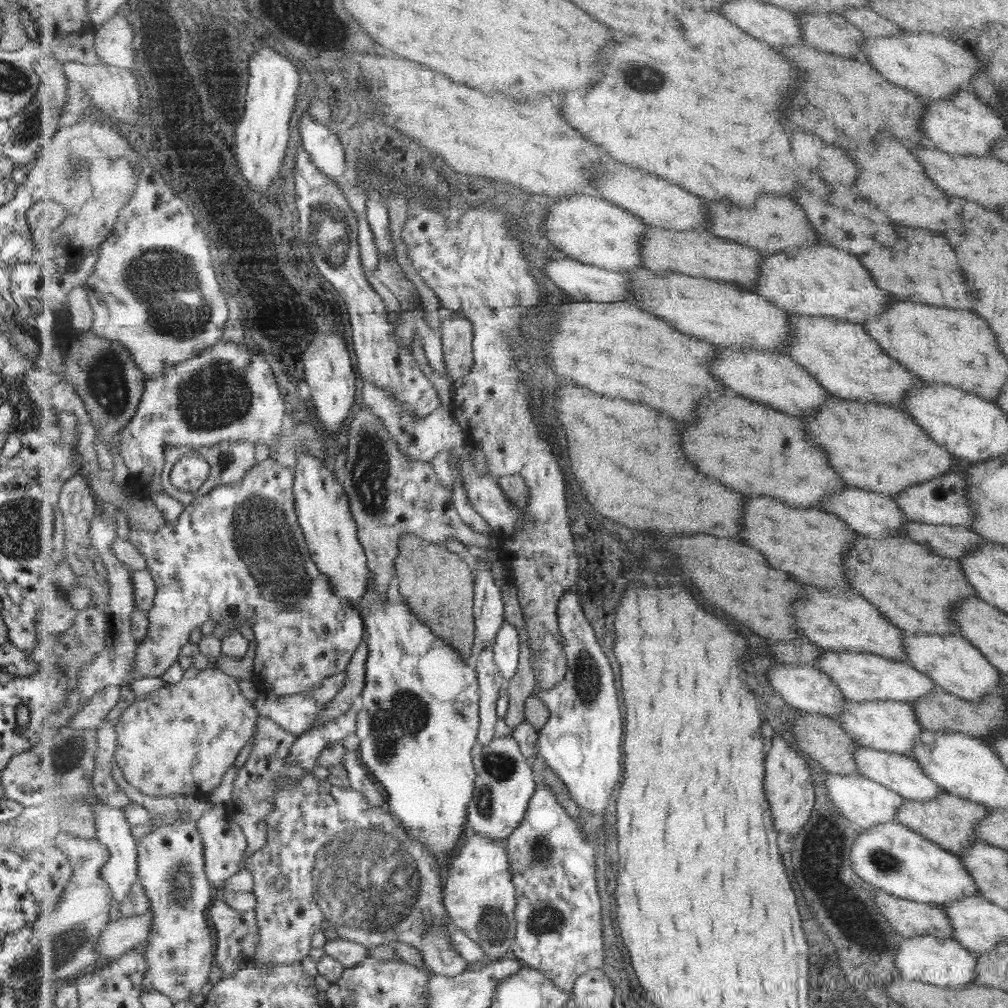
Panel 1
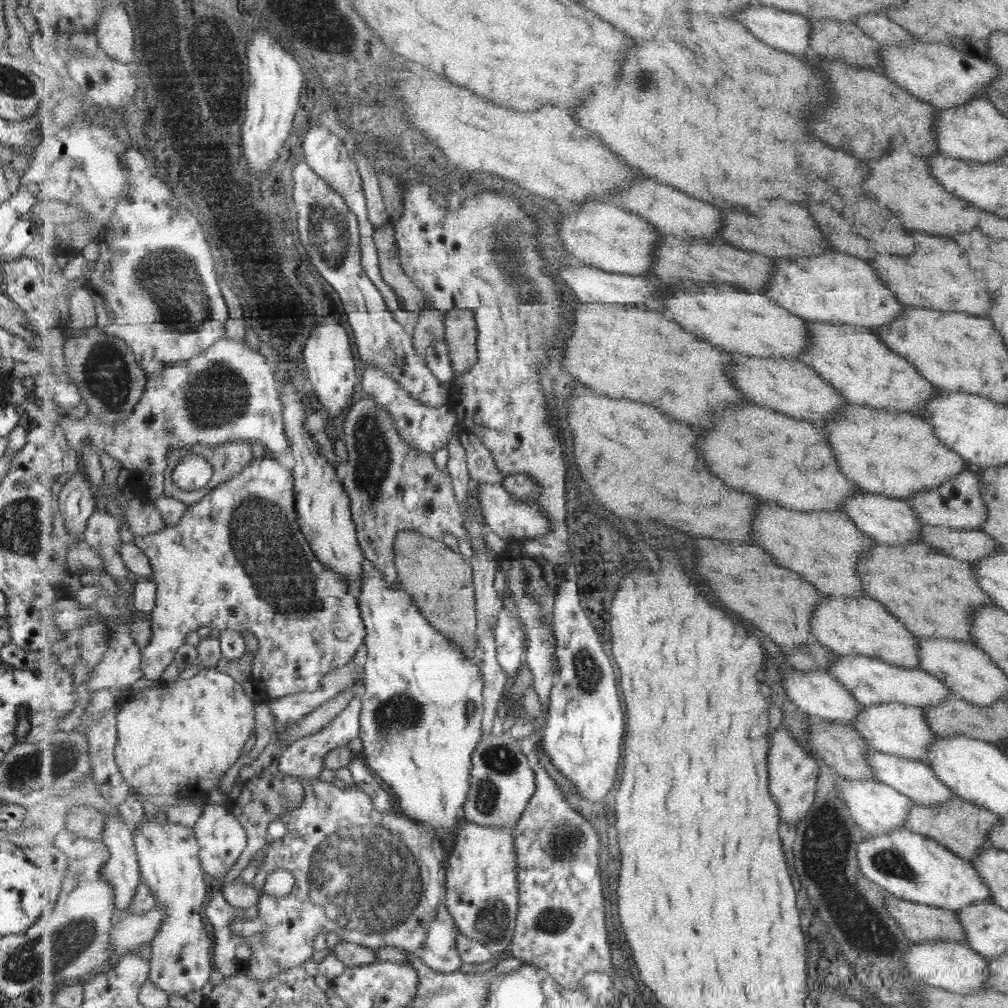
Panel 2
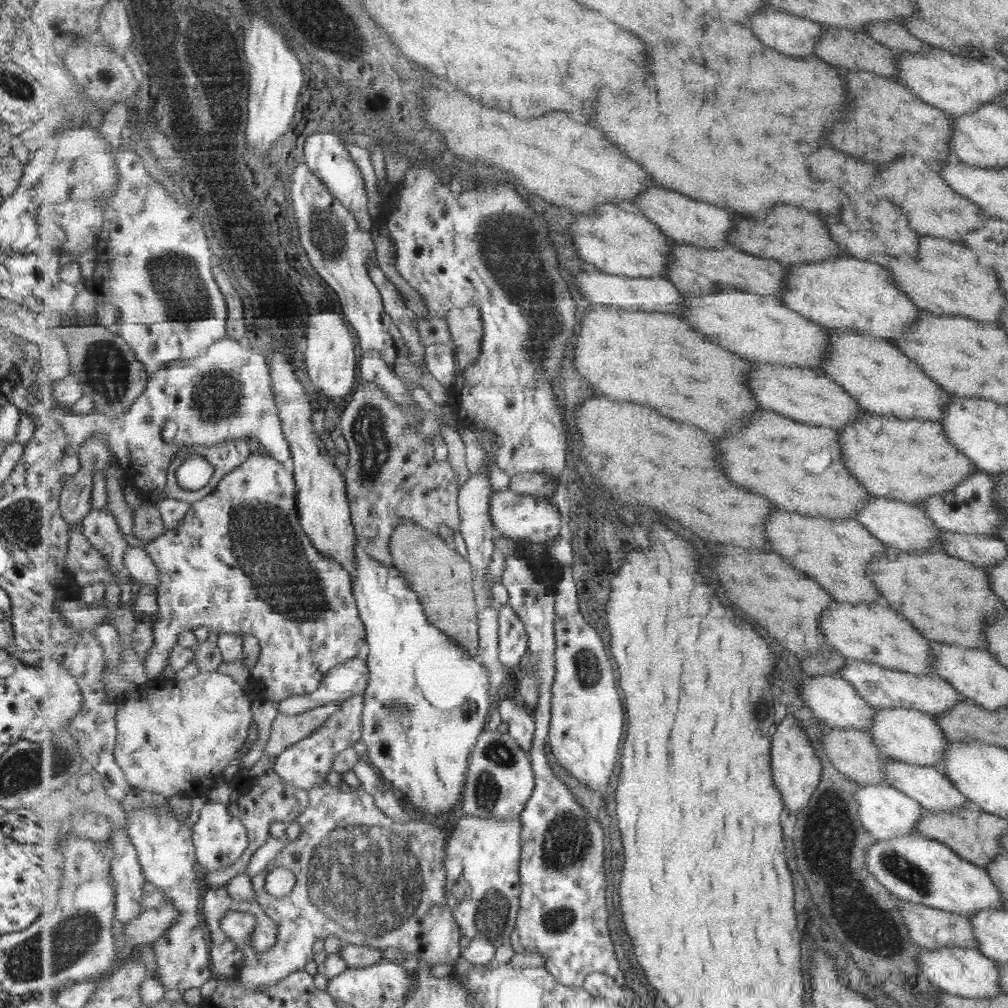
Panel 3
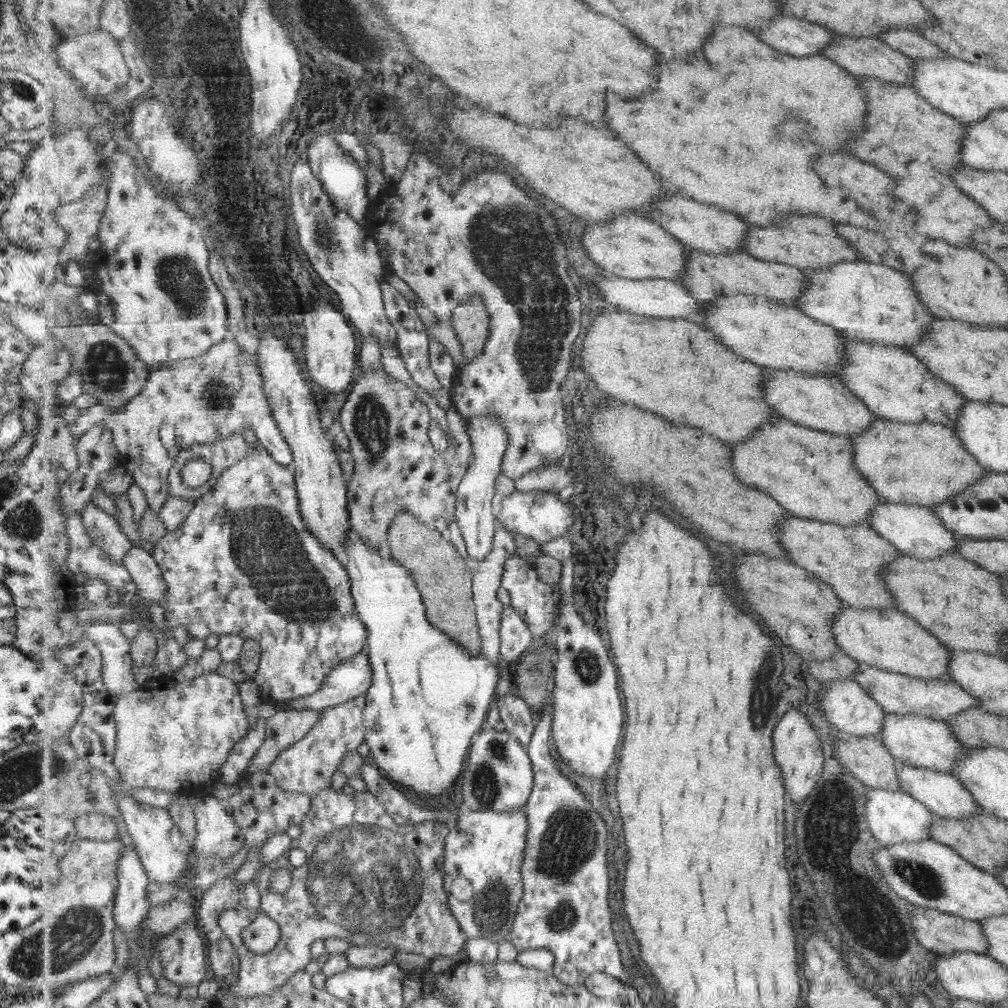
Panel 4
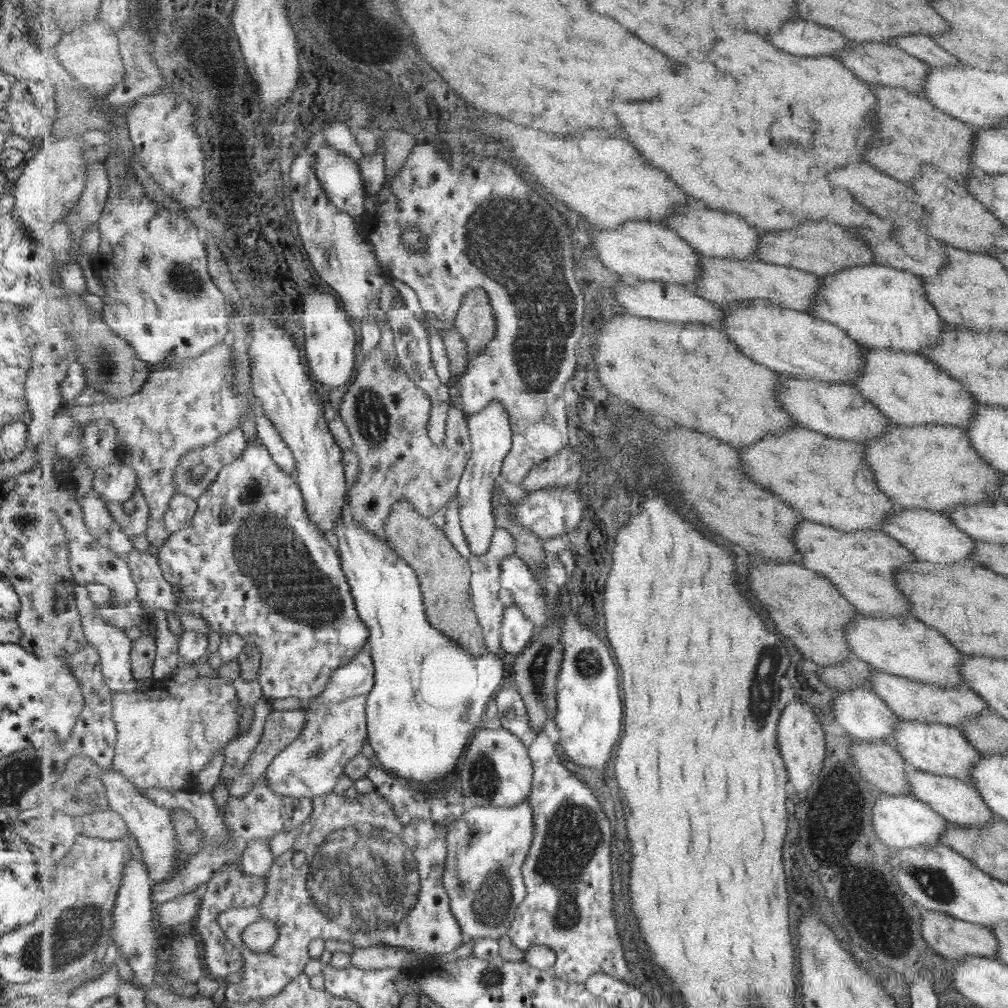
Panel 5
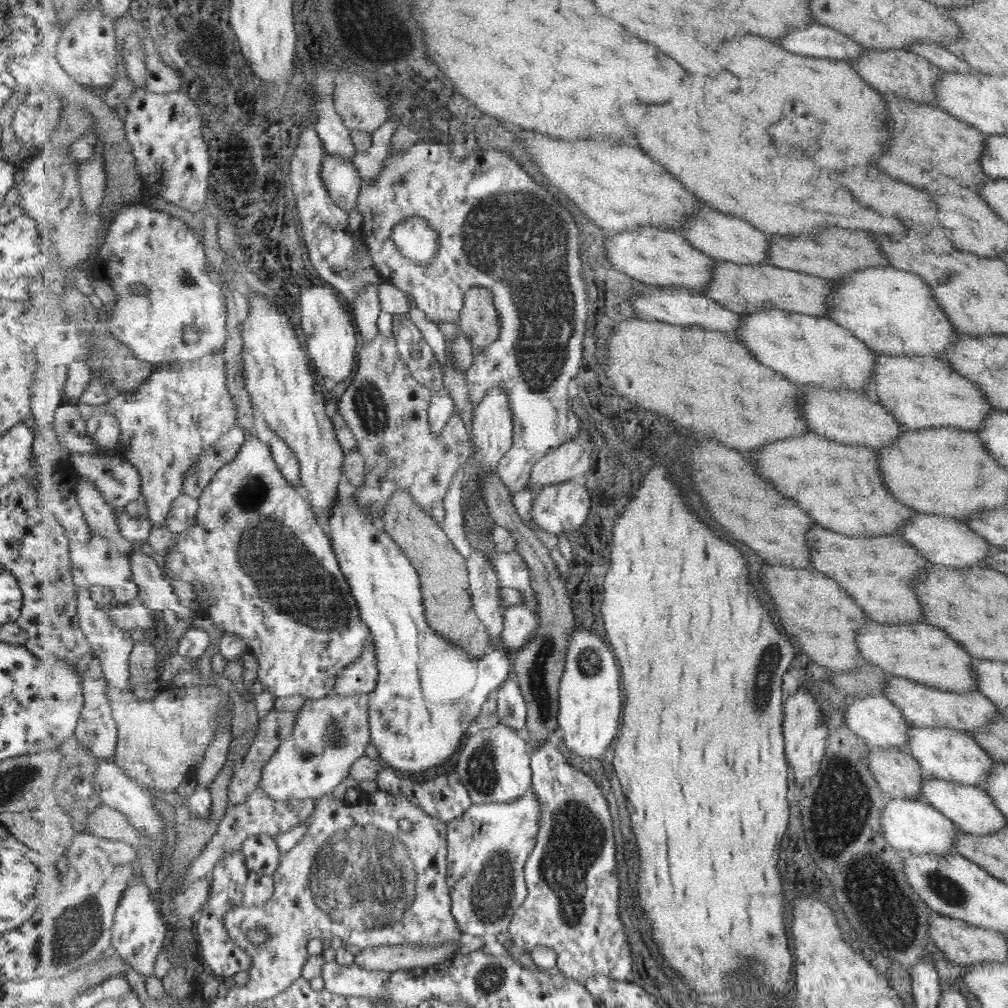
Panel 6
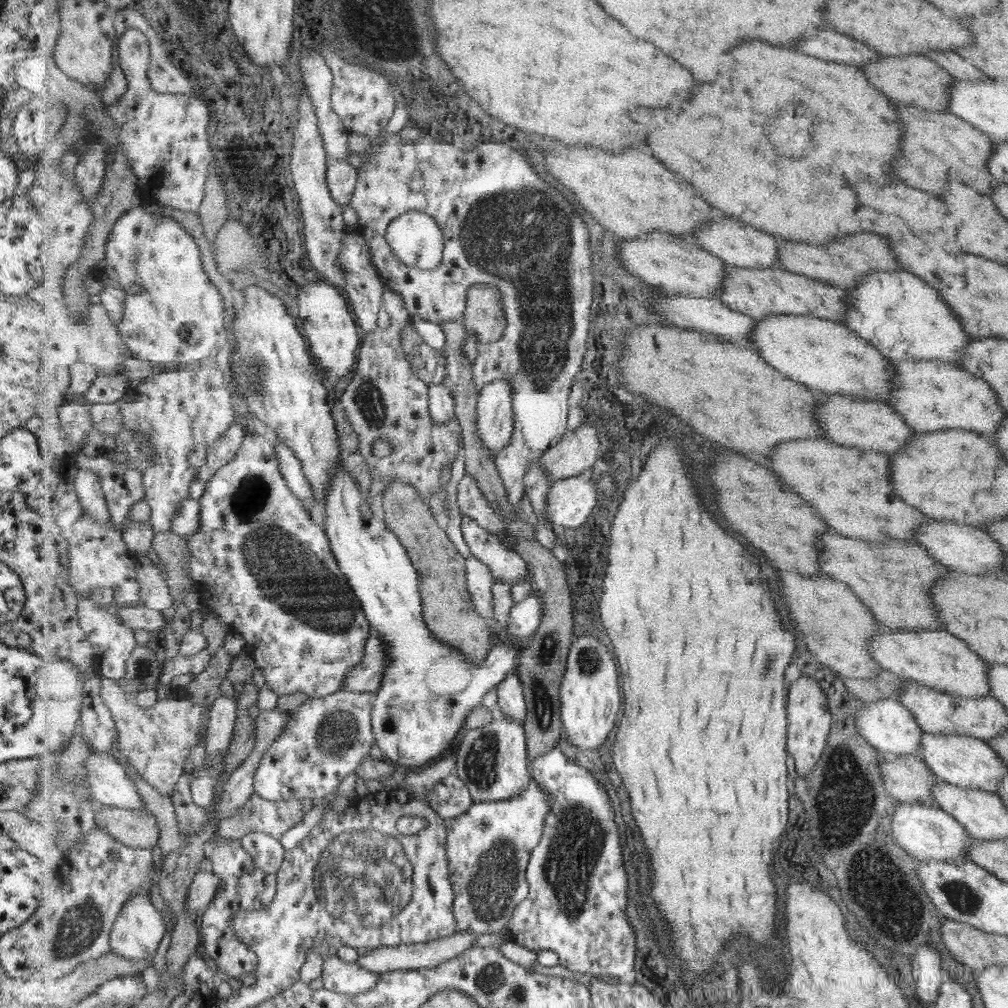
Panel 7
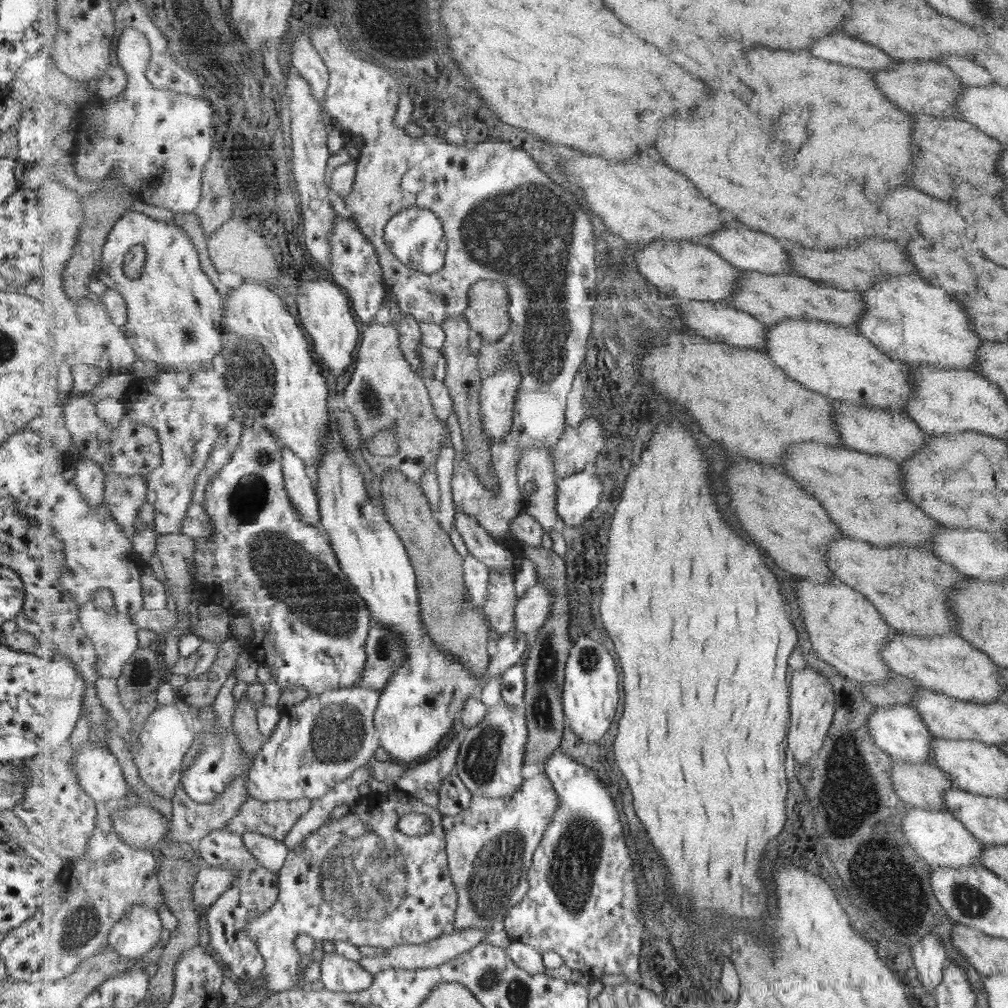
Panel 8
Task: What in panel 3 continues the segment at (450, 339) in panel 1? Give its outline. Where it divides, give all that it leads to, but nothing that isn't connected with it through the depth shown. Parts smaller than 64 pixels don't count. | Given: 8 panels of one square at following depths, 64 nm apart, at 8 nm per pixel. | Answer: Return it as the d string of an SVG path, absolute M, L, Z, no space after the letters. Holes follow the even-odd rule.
M480 306L456 307L449 311L447 326L456 355L456 364L462 372L477 362L485 341L485 321Z

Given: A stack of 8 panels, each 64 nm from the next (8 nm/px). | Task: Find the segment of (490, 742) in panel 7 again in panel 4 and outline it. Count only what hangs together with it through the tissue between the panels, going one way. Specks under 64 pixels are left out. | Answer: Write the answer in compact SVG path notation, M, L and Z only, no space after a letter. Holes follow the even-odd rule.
M484 728L476 734L461 776L463 802L471 811L494 809L517 812L527 804L534 788L532 758L507 731Z

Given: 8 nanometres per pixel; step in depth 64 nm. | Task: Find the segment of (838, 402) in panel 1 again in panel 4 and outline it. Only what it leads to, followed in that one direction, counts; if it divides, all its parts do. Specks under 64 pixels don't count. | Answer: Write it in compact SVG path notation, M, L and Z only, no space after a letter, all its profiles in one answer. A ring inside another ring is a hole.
M879 418L860 436L849 440L854 444L857 470L869 478L876 494L890 503L933 508L981 480L986 472L960 445L950 424L905 424Z

